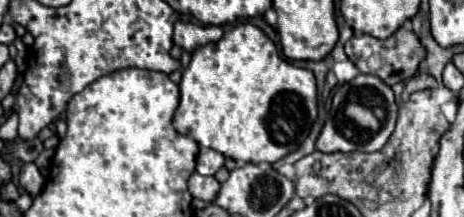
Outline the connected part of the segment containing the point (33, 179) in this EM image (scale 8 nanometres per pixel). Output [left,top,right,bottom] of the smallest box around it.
[20,164,44,196]

